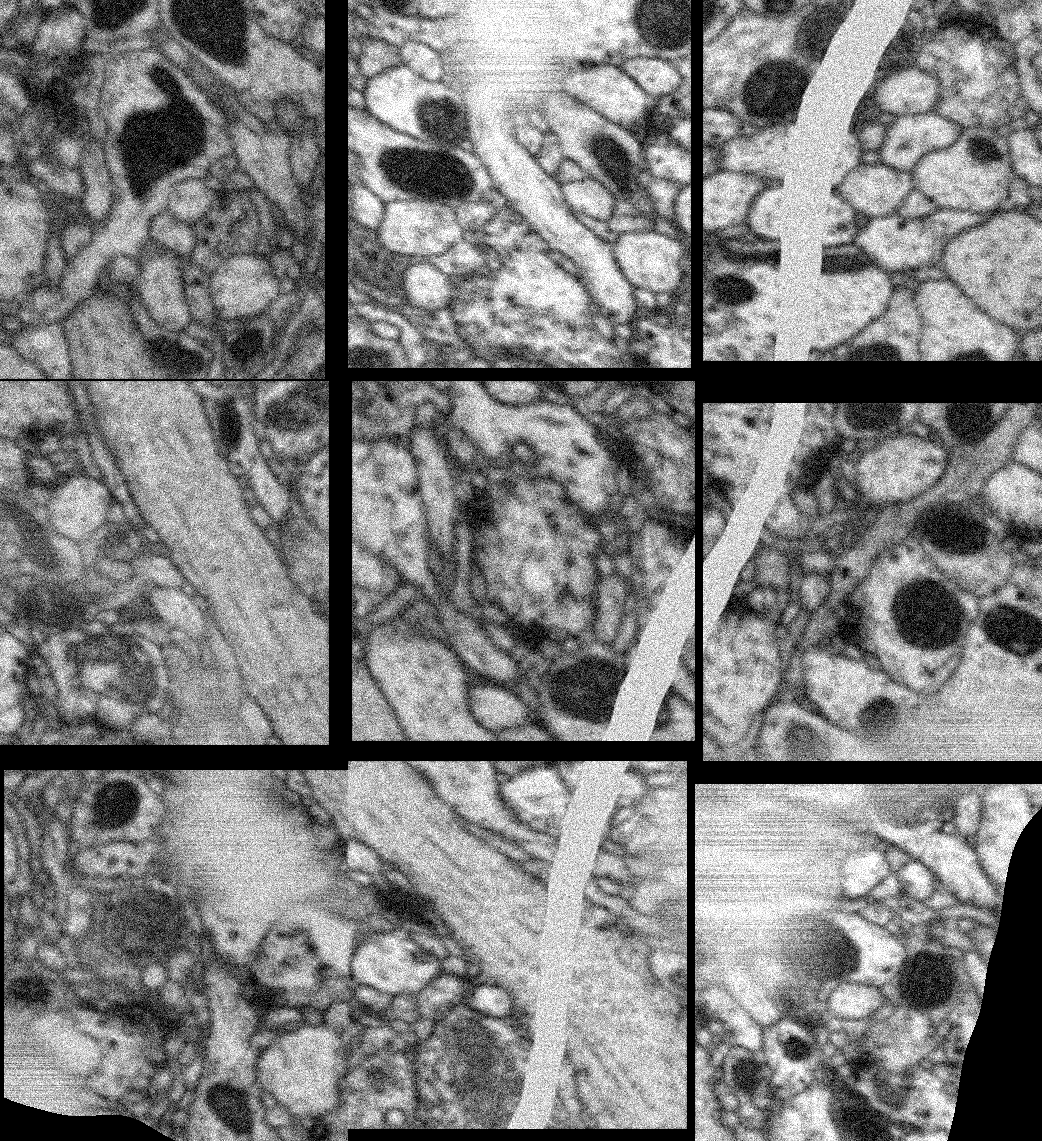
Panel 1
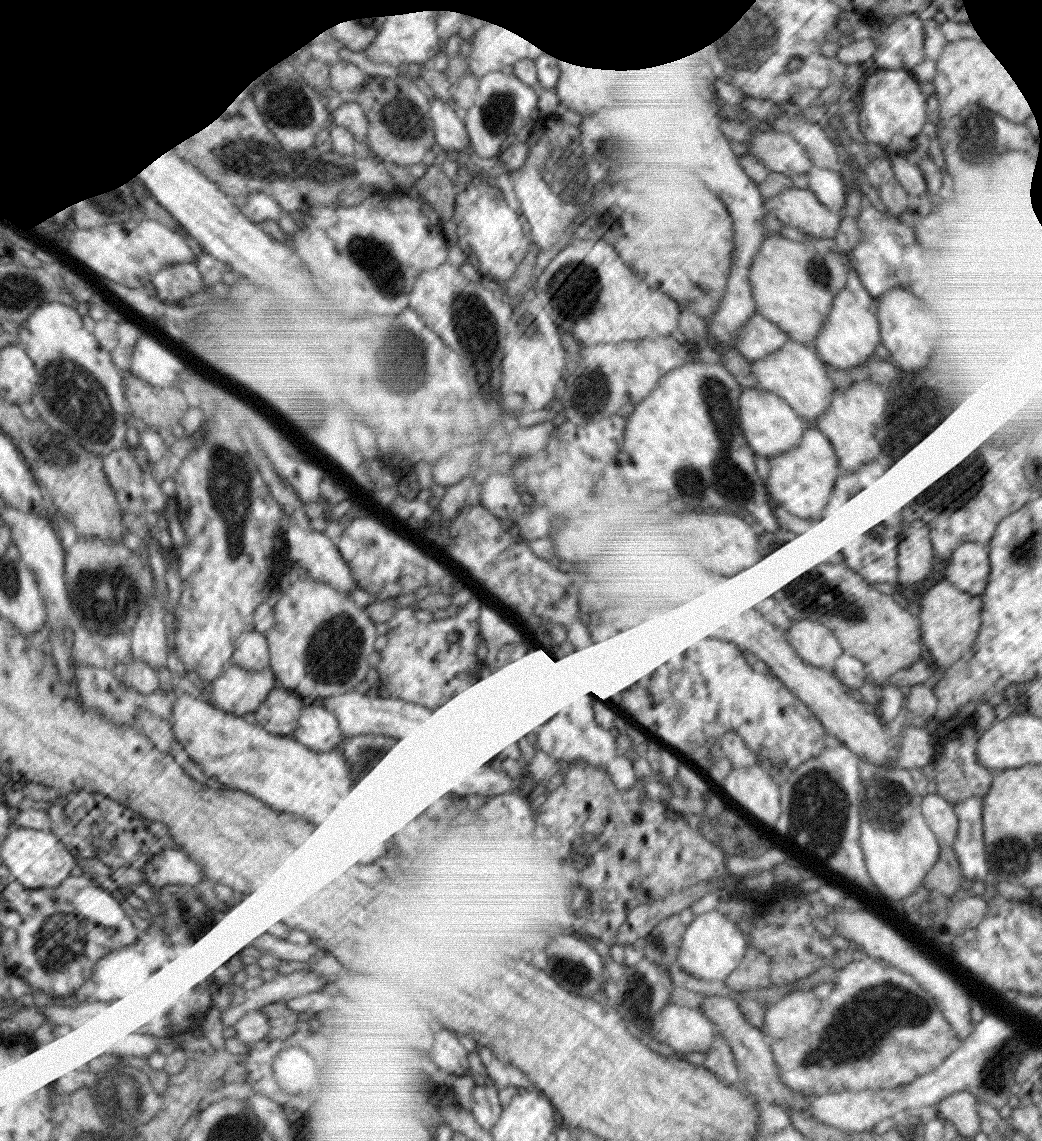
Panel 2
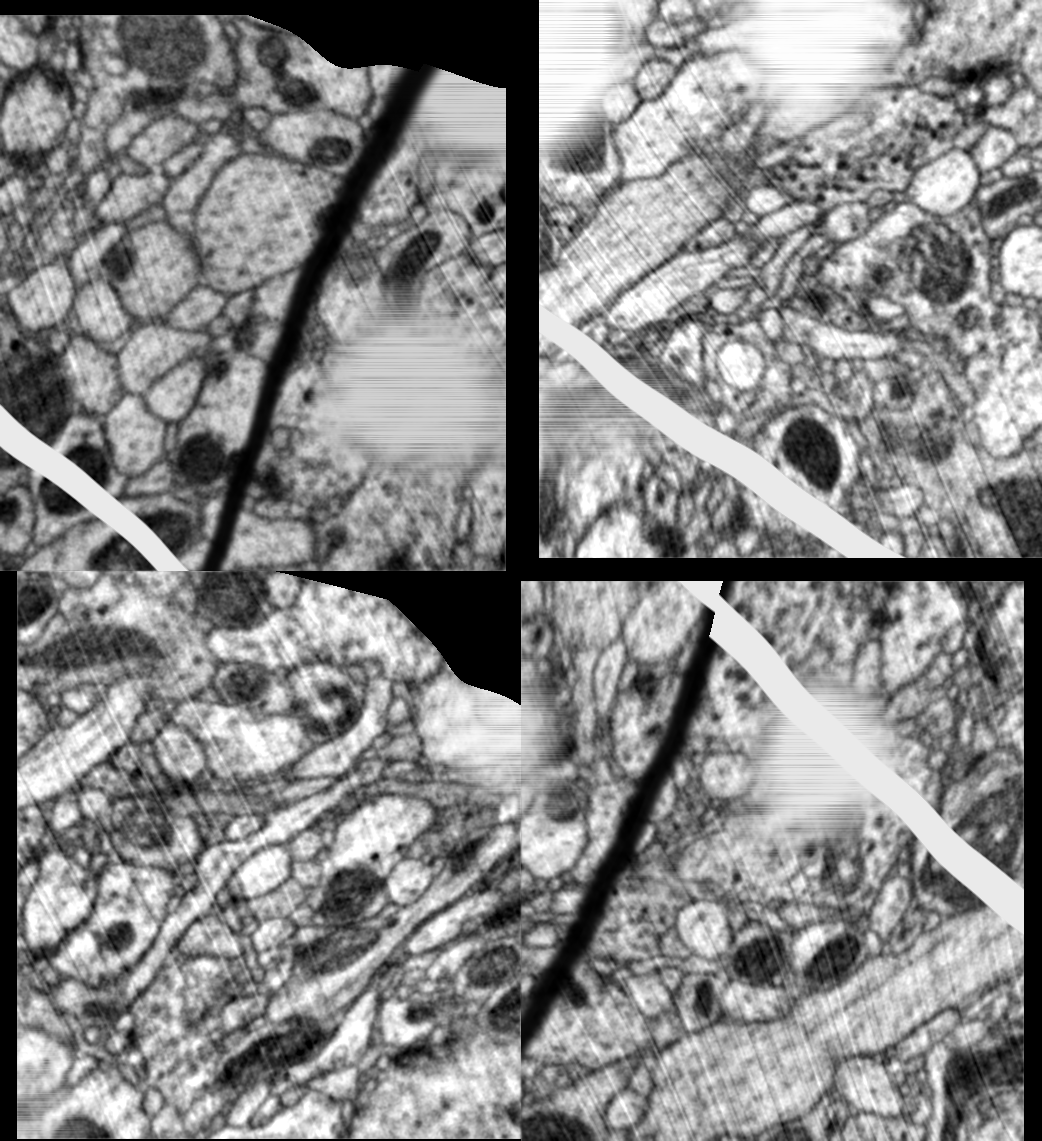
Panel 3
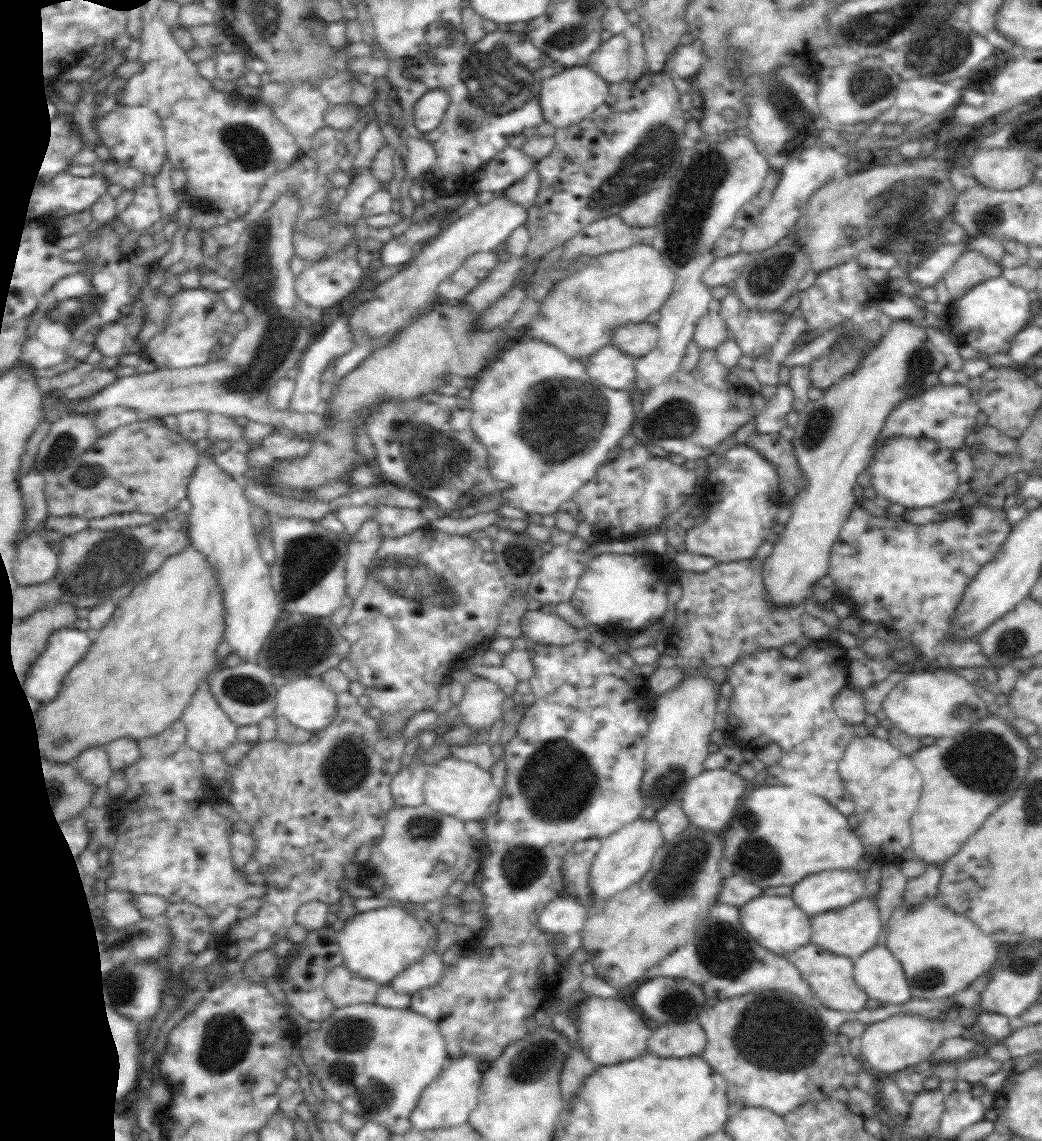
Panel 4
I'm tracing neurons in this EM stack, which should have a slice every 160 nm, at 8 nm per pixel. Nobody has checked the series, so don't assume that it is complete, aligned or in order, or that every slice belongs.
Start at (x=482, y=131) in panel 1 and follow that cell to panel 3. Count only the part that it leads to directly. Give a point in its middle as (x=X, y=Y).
(x=240, y=539)

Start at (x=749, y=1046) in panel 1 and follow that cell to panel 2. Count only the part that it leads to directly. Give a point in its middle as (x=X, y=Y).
(x=41, y=547)

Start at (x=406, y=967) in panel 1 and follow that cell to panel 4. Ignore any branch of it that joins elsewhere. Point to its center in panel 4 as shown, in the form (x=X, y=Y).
(x=566, y=99)

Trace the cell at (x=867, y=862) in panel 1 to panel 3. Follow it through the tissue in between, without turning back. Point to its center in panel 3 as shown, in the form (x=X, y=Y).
(x=263, y=872)

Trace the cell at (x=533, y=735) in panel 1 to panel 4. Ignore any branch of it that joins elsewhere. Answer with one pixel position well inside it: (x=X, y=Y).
(x=636, y=340)

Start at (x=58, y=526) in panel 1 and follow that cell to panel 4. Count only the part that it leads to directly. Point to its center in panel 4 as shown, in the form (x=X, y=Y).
(x=219, y=525)

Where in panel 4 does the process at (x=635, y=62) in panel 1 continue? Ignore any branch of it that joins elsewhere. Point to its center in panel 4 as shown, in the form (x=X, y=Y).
(x=686, y=1039)

